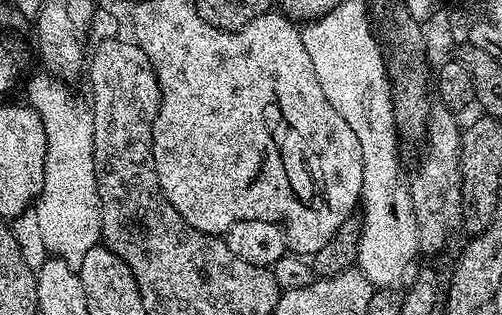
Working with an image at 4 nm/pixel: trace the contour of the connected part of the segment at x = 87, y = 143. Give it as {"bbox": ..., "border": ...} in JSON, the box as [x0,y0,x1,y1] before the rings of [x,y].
{"bbox":[27,76,101,267],"border":[[[51,76],[32,77],[28,81],[27,104],[40,118],[46,127],[46,163],[44,164],[44,189],[35,202],[36,229],[44,240],[44,245],[53,253],[53,258],[73,267],[79,266],[82,255],[95,245],[101,244],[100,236],[100,200],[96,190],[94,175],[94,139],[92,138],[92,110],[85,104],[79,105],[76,97],[64,86],[65,82]]]}

